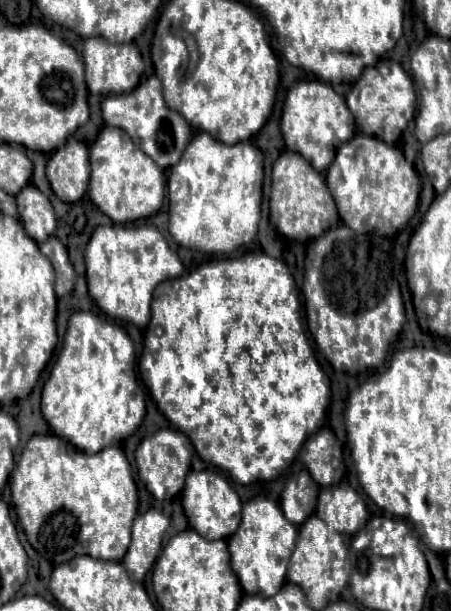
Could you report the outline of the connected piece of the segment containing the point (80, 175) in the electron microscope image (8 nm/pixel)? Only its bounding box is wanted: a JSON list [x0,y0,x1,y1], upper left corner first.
[46,137,90,203]

